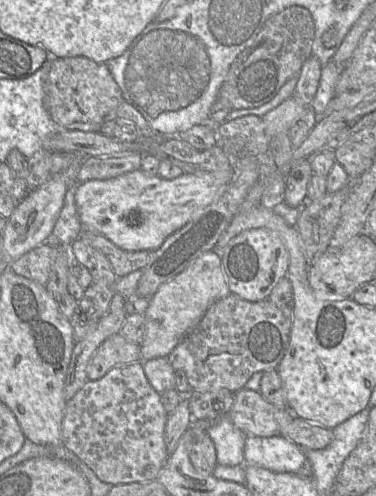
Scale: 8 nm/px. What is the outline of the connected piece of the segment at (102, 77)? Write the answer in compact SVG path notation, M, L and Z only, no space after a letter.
M82 56L49 58L49 72L44 83L44 103L51 120L58 128L100 132L104 123L117 117L117 108L122 100L122 92L106 64Z

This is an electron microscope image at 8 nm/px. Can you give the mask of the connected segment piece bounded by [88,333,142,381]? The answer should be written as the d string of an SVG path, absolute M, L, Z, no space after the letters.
M121 333L107 338L96 350L88 366L88 380L102 378L112 368L141 361L141 346L127 341Z

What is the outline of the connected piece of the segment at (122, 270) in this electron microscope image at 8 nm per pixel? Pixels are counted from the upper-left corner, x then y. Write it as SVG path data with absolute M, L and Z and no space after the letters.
M82 229L78 238L104 253L110 261L111 267L117 277L122 277L136 270L143 269L148 262L150 251L123 250L100 233Z

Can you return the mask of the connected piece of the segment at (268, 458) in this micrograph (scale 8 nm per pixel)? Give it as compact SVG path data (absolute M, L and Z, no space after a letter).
M246 436L244 458L245 464L312 478L312 468L305 450L282 436Z

